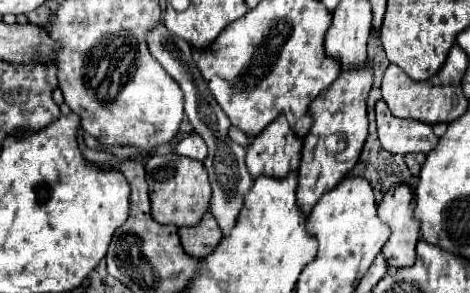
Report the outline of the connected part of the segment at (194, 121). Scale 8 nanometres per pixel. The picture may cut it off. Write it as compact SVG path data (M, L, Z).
M155 24L149 32L147 32L147 48L151 52L151 56L155 60L161 62L161 66L165 68L165 72L179 84L179 88L183 90L185 96L185 114L193 126L193 130L205 140L207 148L209 148L209 156L203 160L207 172L209 172L209 182L213 188L213 198L211 198L211 214L215 216L215 220L219 222L223 234L227 236L239 216L239 210L243 206L243 198L245 194L251 190L251 176L245 168L245 148L241 148L239 144L231 144L229 138L229 118L225 116L225 112L219 108L219 104L213 100L205 80L201 78L193 56L191 56L191 46L187 40L181 40L177 36L173 36L165 24Z

